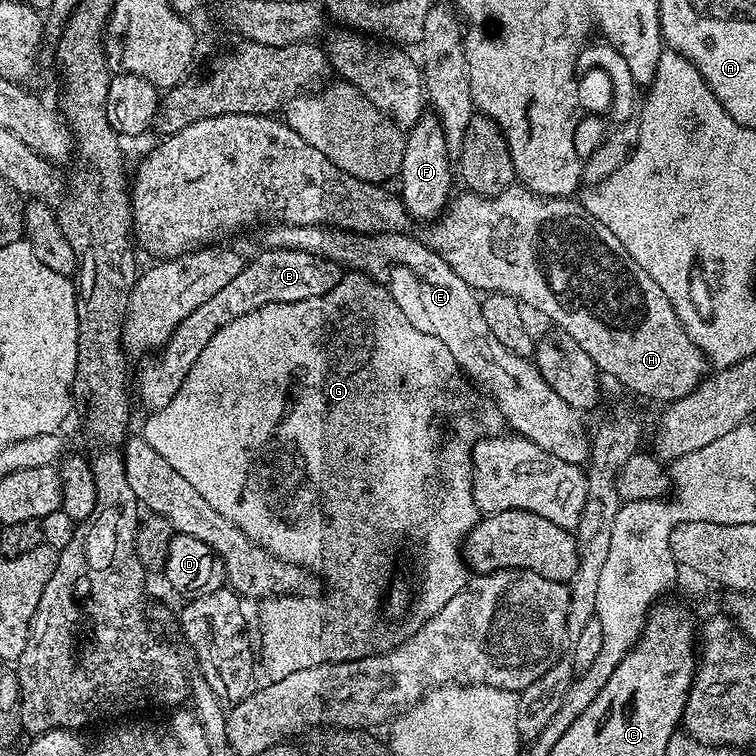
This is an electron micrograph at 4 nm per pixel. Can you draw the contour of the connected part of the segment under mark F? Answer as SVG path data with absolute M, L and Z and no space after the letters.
M435 114L420 116L415 126L407 129L404 138L404 153L398 173L398 195L404 207L413 217L421 216L424 222L435 220L448 207L453 195L452 176L454 180L454 157L448 152L446 134L442 134L442 122Z

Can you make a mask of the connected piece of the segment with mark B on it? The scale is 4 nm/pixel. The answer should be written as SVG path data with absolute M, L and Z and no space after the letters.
M265 248L257 251L253 260L245 263L242 274L222 286L214 298L202 302L190 318L186 318L174 330L174 334L164 343L164 347L145 355L139 361L140 373L134 376L134 392L140 395L140 400L149 408L149 413L155 414L174 398L178 392L178 386L186 382L186 374L190 374L190 366L198 362L198 354L206 350L206 342L222 330L234 318L242 318L262 306L271 304L289 304L290 302L302 302L310 298L326 296L334 286L338 286L342 279L341 265L332 260L322 258L318 254L312 254L306 250L286 250L285 248Z

